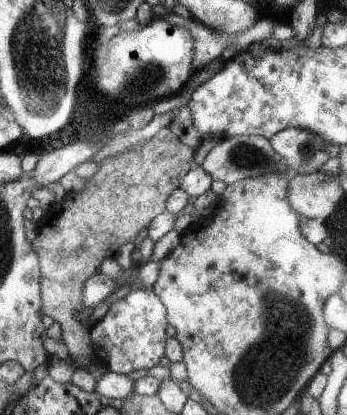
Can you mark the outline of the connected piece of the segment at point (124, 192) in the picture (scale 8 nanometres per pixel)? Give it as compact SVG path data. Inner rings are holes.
M164 127L157 132L148 143L137 151L128 151L105 158L99 164L98 172L87 179L88 184L83 191L70 191L55 203L51 211L38 222L37 236L34 246L41 256L41 274L43 290L43 314L51 316L56 323L61 324L64 344L67 346L69 358L72 358L80 368L89 367L97 360L88 330L78 322L78 312L83 310L83 289L85 282L93 277L105 258L115 257L122 244L136 244L139 234L148 229L150 224L161 213L166 211L167 202L172 194L181 186L182 178L194 167L194 150L182 144L170 128Z

